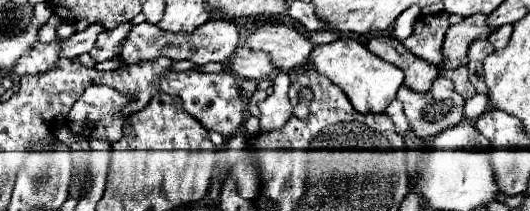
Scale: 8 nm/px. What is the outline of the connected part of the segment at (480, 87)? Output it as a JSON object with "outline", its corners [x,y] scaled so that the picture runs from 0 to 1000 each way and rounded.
{"outline":[[[902,180],[887,209],[883,227],[883,341],[887,341],[887,389],[894,417],[909,445],[917,445],[913,408],[913,360],[909,360],[909,284],[932,246],[932,218],[925,209],[921,180]]]}

